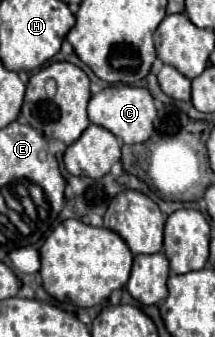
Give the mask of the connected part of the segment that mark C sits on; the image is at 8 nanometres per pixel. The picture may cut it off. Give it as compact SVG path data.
M126 84L108 86L90 98L88 118L92 124L98 124L110 130L124 144L138 144L138 142L146 142L154 130L152 124L156 120L156 106L154 106L154 98L148 92L148 88L126 86Z

